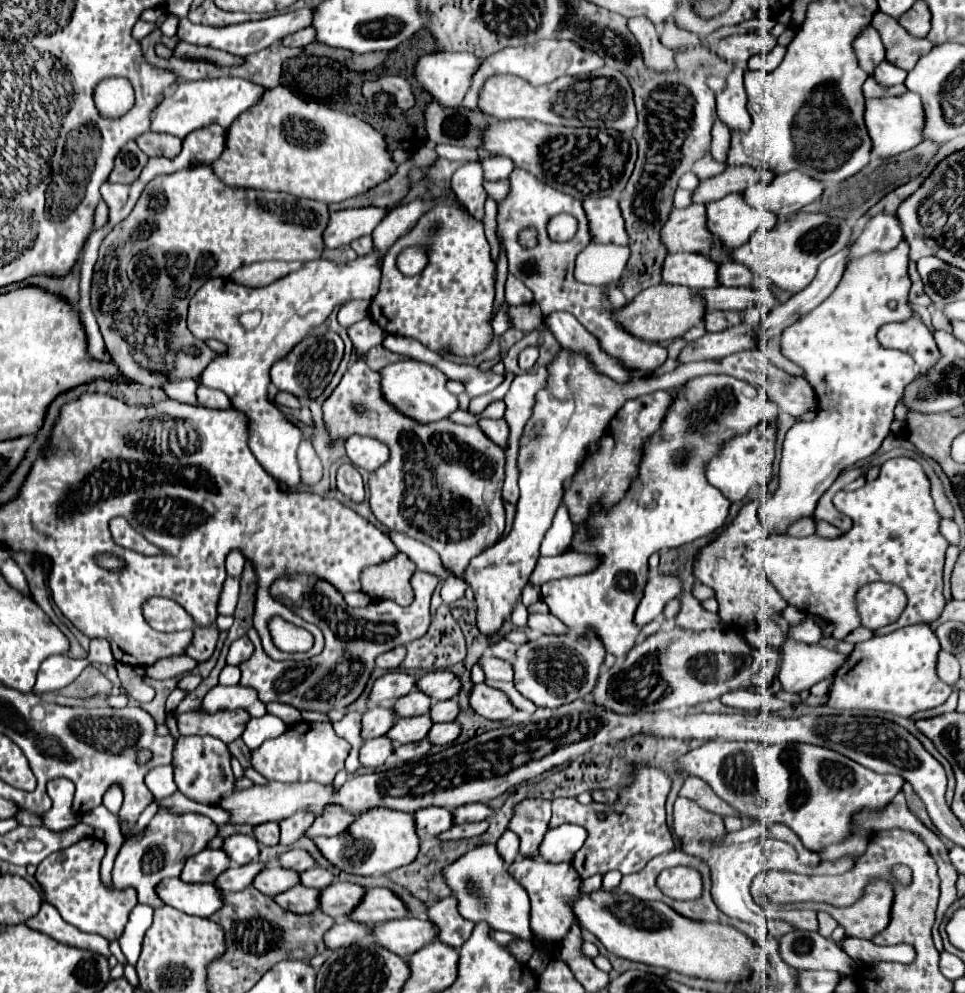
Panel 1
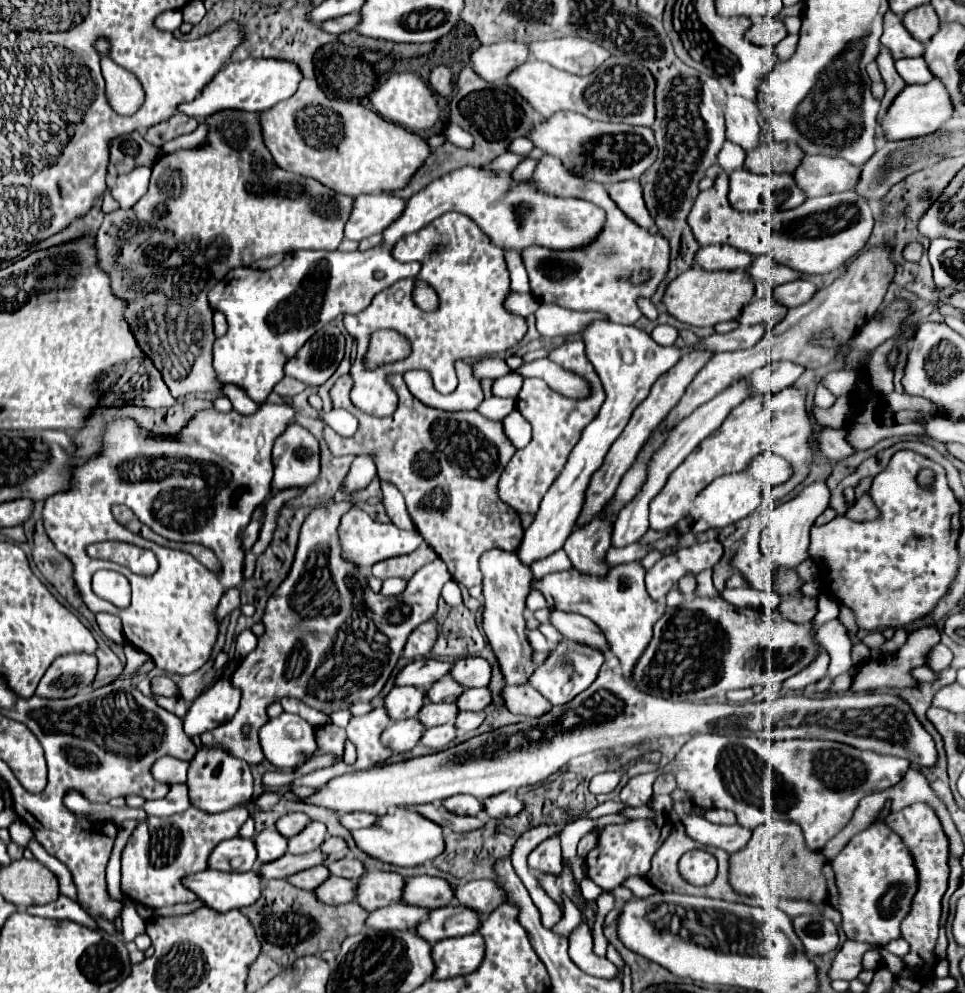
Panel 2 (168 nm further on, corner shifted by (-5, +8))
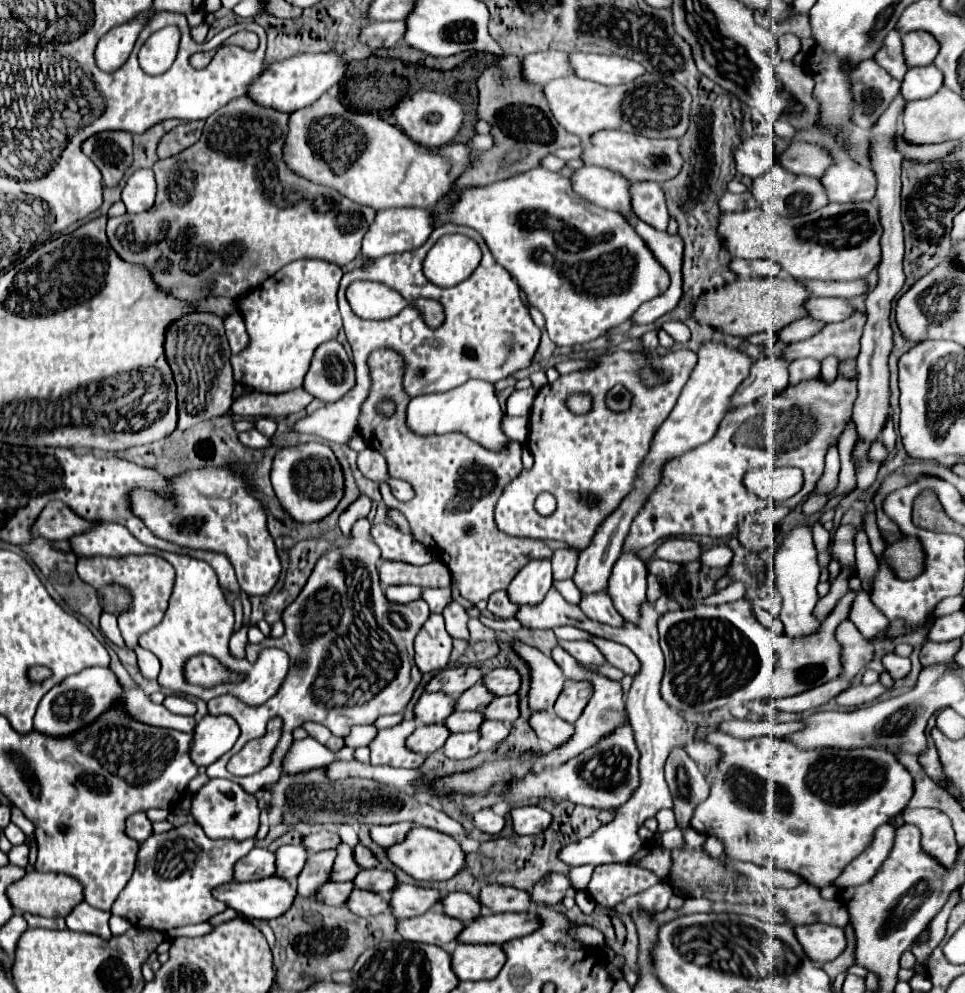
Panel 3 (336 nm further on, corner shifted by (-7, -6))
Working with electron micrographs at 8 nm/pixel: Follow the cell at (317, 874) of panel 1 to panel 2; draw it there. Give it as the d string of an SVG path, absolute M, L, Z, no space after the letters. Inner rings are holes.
M342 858L342 860L330 862L330 864L328 864L328 870L330 870L330 874L334 874L334 876L350 878L352 882L356 882L356 880L364 874L364 864L362 864L360 860L348 860L348 858Z

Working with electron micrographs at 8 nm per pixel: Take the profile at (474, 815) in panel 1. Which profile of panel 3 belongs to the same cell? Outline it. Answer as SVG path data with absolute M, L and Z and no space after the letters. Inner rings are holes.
M516 806L512 808L512 820L516 834L540 834L552 824L552 814L540 806Z

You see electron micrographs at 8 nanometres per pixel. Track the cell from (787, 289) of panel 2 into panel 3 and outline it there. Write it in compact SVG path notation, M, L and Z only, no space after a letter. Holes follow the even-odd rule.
M812 298L808 300L808 314L814 320L842 322L854 314L854 306L844 298Z

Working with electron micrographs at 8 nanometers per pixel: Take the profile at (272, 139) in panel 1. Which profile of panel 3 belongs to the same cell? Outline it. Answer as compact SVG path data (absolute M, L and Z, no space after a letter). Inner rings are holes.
M324 94L312 106L292 112L284 158L296 174L316 184L336 188L342 196L358 204L376 210L396 206L434 208L450 194L460 174L470 168L472 148L466 144L446 144L440 148L420 146L398 126L388 124L375 114L348 112L340 102Z

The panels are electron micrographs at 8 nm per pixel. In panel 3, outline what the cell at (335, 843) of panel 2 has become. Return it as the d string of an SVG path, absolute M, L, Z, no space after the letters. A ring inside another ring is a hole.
M358 844L358 846L354 848L354 854L356 854L356 862L358 862L362 868L372 868L372 866L378 866L378 858L374 856L374 852L372 852L368 846Z

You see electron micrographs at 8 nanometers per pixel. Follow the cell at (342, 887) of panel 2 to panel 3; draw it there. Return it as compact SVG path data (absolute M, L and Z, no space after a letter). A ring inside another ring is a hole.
M354 890L352 896L348 898L346 906L352 908L352 912L356 912L356 916L376 916L380 912L390 910L388 900L384 900L376 892L368 892L368 890Z

